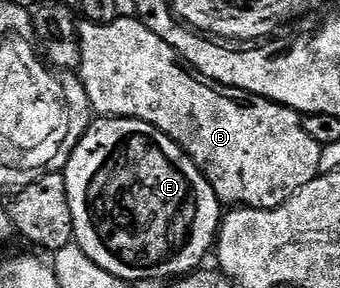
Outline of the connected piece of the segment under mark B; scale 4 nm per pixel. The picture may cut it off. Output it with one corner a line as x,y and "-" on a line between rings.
120,16
112,24
104,24
103,26
97,26
94,22
83,21
78,32
78,52
80,57
76,73
82,79
82,87
90,101
91,111
103,118
135,118
144,124
152,124
152,128
164,132
164,136
168,136
181,150
190,155
190,159
194,161
196,168
208,180
212,192
216,192
218,201
227,207
274,210
278,206
283,206
296,192
300,192
300,188
304,188
313,178
318,177
323,146
304,130
303,115
299,114
297,110
289,110
287,106
282,106
278,102
261,98
259,94
250,94
246,90
234,90
231,86
221,87
211,82
209,78
203,78
197,73
191,72
184,65
179,54
163,38
156,36
156,32
149,30
142,23
141,18

